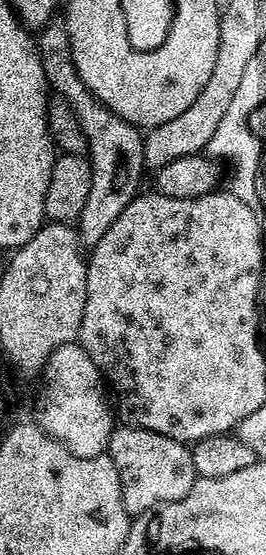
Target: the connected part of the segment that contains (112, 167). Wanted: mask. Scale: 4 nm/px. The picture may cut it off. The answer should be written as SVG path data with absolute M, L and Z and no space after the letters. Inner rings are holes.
M49 23L39 30L36 37L36 46L42 59L42 71L46 71L49 90L53 94L64 97L66 103L70 103L74 115L78 115L78 121L82 123L82 131L86 131L86 141L88 143L86 156L92 170L90 171L90 195L86 195L86 204L82 206L78 232L80 244L91 247L98 243L98 239L102 239L102 235L106 235L106 231L110 231L114 219L118 219L118 215L122 215L122 211L126 211L129 203L141 192L140 180L143 179L144 173L146 174L144 133L126 119L114 115L114 111L110 111L110 107L106 107L106 103L102 103L102 99L98 99L98 95L94 95L94 91L90 91L90 87L86 83L82 83L82 75L78 73L78 67L74 67L74 55L72 54L68 26L64 23L56 24Z

